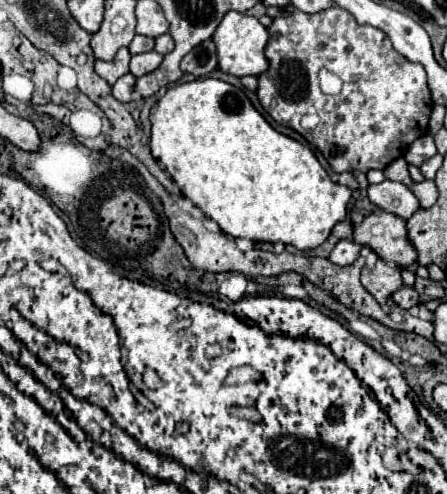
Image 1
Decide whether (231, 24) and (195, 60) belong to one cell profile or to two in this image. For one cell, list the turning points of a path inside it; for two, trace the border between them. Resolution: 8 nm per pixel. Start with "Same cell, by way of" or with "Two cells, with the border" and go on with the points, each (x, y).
Two cells, with the border (212, 39), (216, 46), (216, 53), (218, 56), (218, 68)

